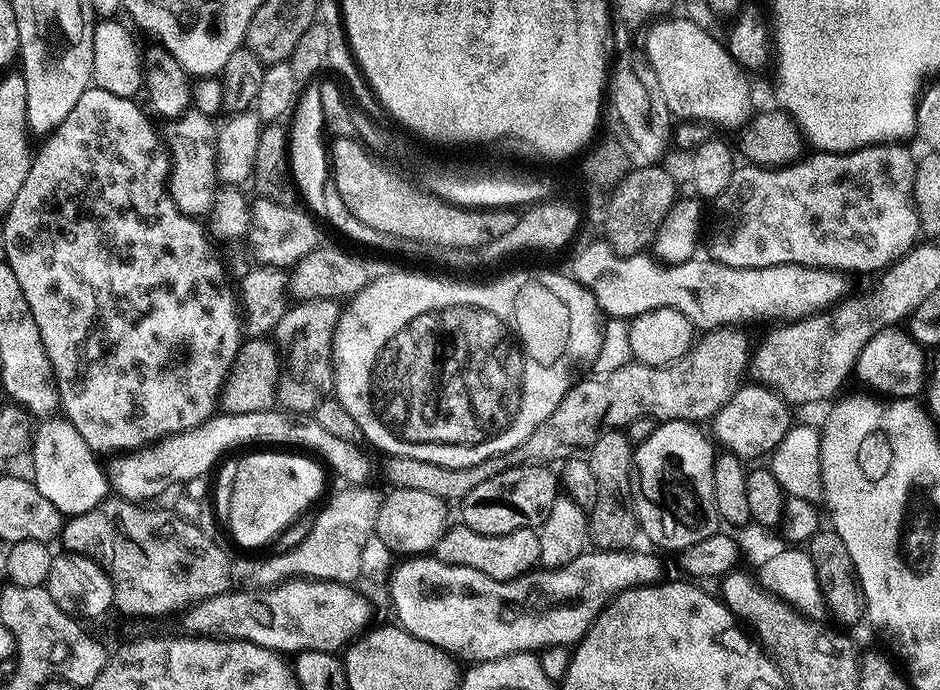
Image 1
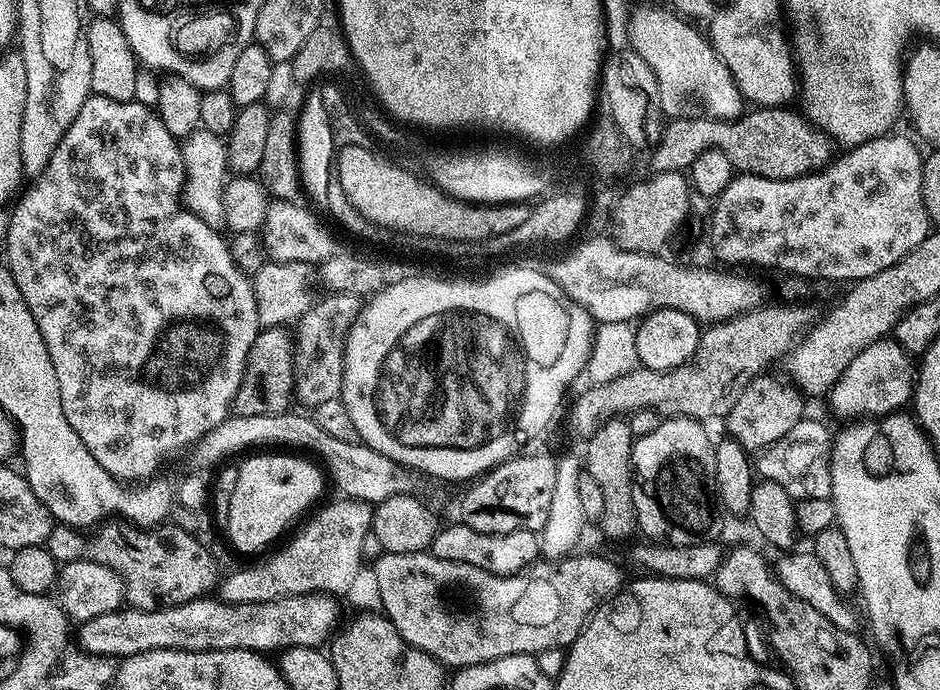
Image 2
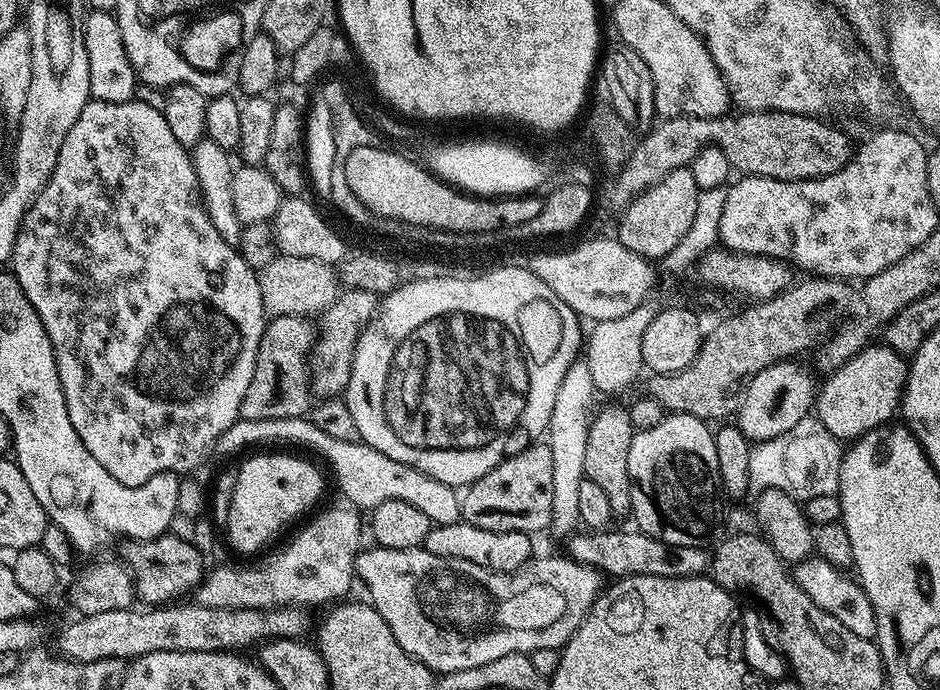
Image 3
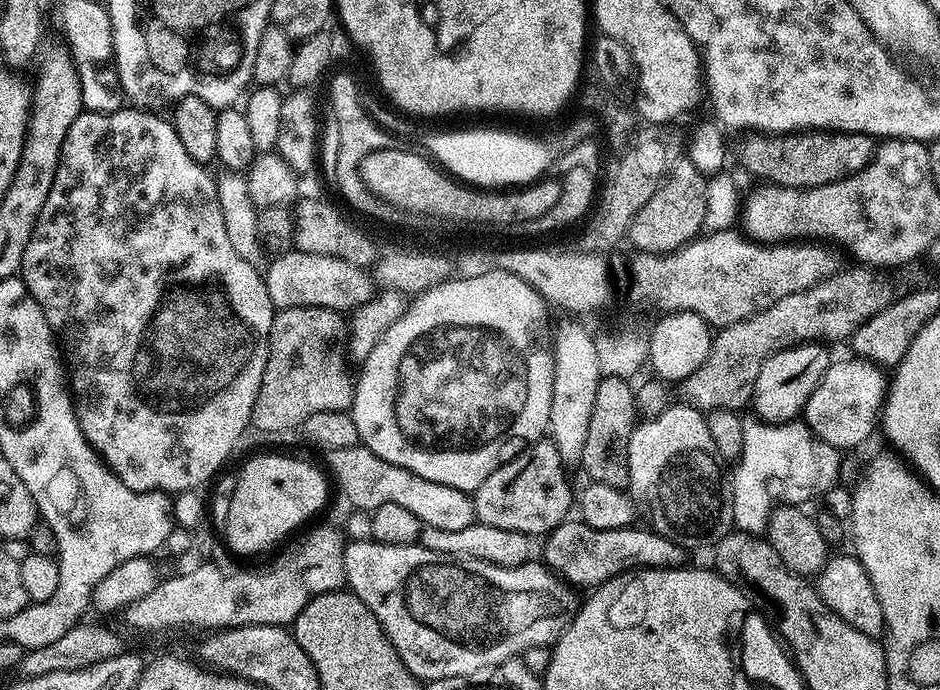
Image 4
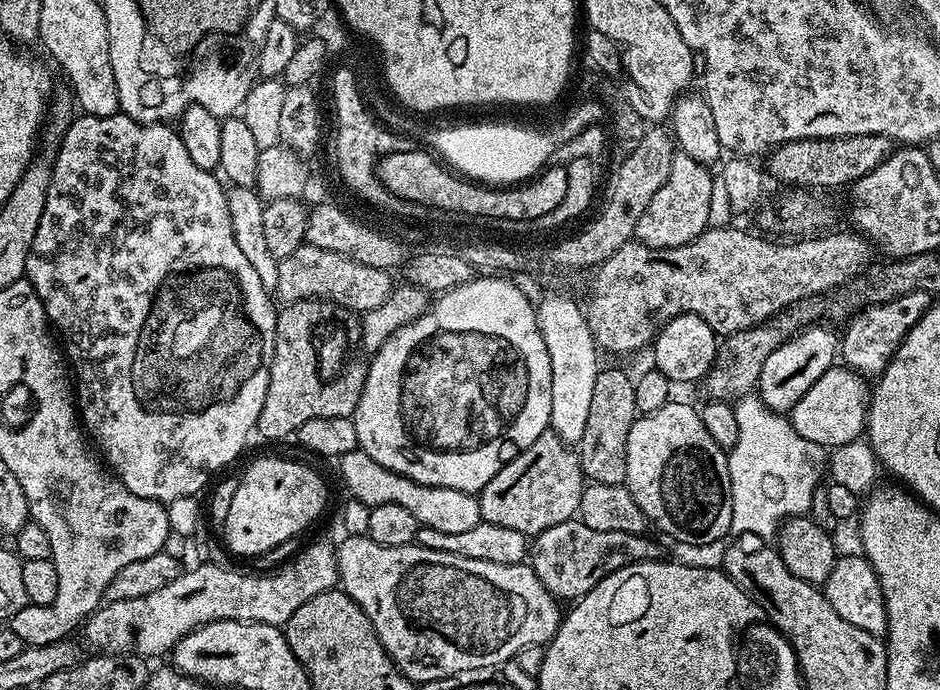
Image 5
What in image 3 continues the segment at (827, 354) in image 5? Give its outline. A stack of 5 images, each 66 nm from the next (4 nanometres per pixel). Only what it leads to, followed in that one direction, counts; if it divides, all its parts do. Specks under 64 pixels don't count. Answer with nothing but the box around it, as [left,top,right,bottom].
[734,359,818,442]

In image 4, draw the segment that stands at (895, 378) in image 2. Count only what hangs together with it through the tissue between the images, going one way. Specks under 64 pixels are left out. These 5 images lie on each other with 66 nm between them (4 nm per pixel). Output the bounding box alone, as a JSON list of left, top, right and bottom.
[802,359,890,450]

